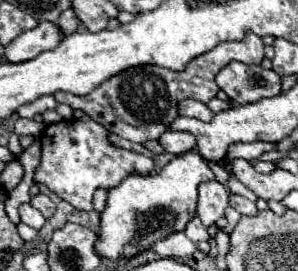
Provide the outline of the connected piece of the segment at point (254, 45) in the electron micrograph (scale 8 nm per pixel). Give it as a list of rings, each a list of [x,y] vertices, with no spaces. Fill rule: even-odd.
[[[247,31],[241,41],[219,43],[211,51],[191,59],[181,73],[165,69],[165,67],[155,67],[155,65],[131,67],[127,71],[121,71],[121,73],[109,77],[105,83],[101,83],[89,95],[79,97],[79,95],[59,91],[55,95],[55,99],[59,103],[65,103],[65,105],[73,107],[73,109],[85,111],[93,121],[97,121],[99,125],[105,127],[105,93],[107,93],[107,97],[111,99],[111,105],[115,109],[115,115],[121,121],[145,131],[149,139],[157,139],[161,133],[167,131],[169,121],[173,121],[177,117],[177,101],[179,99],[209,101],[217,95],[219,87],[215,83],[215,75],[231,61],[241,61],[241,63],[247,63],[247,65],[259,65],[263,61],[263,41],[261,41],[261,37]]]

